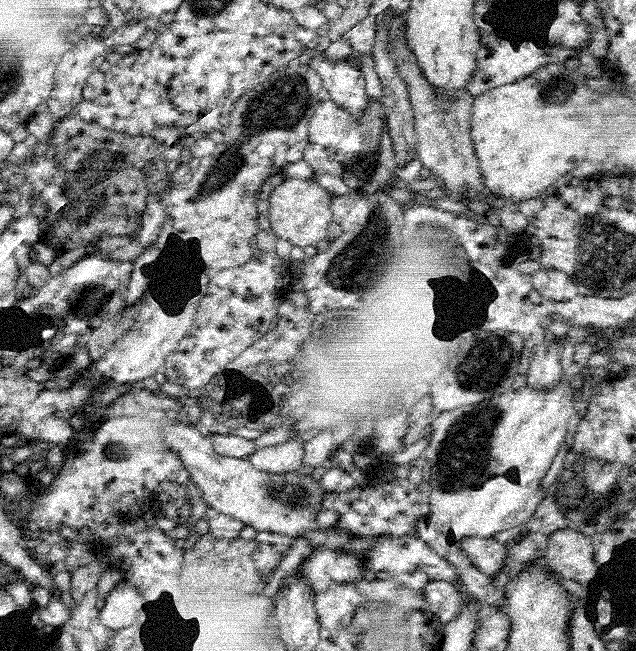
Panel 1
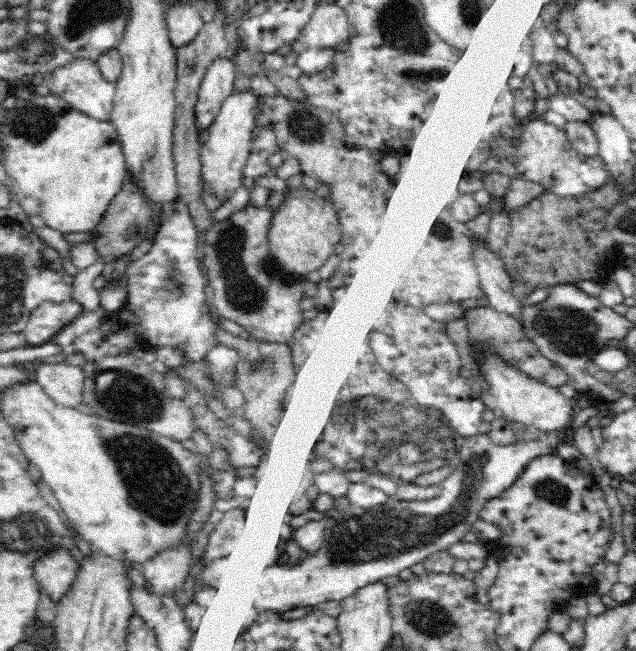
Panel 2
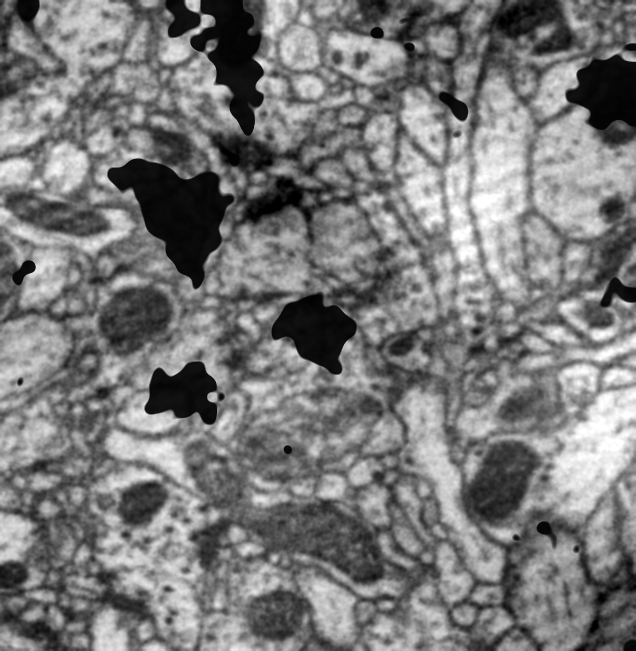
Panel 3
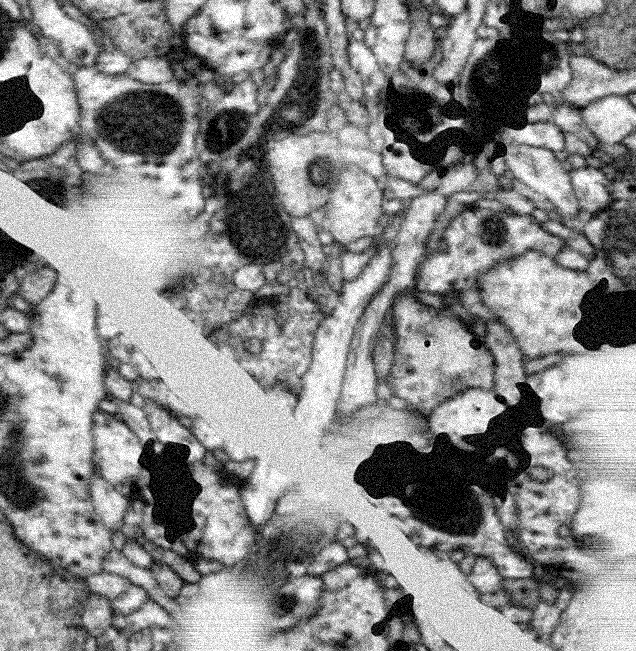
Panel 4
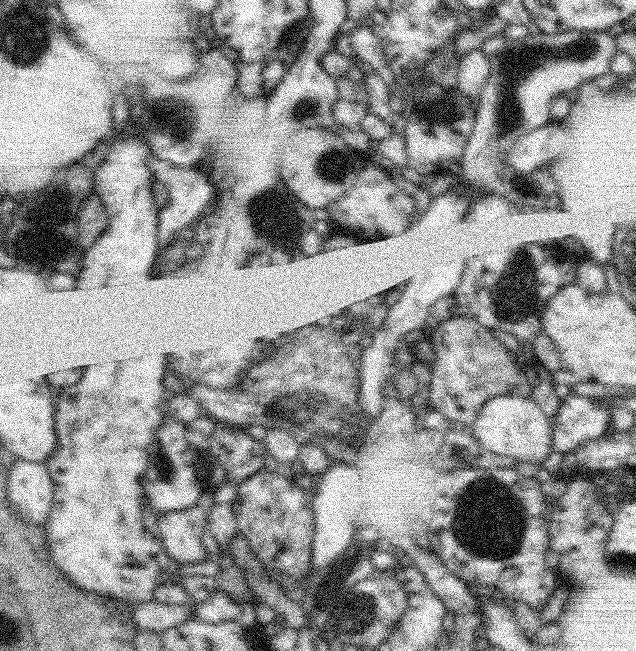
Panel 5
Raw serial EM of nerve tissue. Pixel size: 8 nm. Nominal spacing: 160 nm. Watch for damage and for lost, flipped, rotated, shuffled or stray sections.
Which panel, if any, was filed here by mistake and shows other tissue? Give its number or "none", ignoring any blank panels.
none

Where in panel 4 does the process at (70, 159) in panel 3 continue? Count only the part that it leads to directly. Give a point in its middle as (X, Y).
(592, 186)

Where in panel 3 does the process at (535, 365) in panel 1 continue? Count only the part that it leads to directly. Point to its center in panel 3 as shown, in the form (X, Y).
(579, 382)

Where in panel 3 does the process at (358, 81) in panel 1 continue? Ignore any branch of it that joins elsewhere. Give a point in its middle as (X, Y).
(419, 180)

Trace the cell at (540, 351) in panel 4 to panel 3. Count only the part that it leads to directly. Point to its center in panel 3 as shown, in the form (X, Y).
(21, 353)

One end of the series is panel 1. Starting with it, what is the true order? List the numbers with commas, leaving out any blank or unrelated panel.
1, 2, 3, 5, 4

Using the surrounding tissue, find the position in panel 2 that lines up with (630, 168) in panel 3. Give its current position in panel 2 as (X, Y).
(16, 163)

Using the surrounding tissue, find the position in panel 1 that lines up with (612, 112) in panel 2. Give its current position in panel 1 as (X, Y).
(57, 61)

